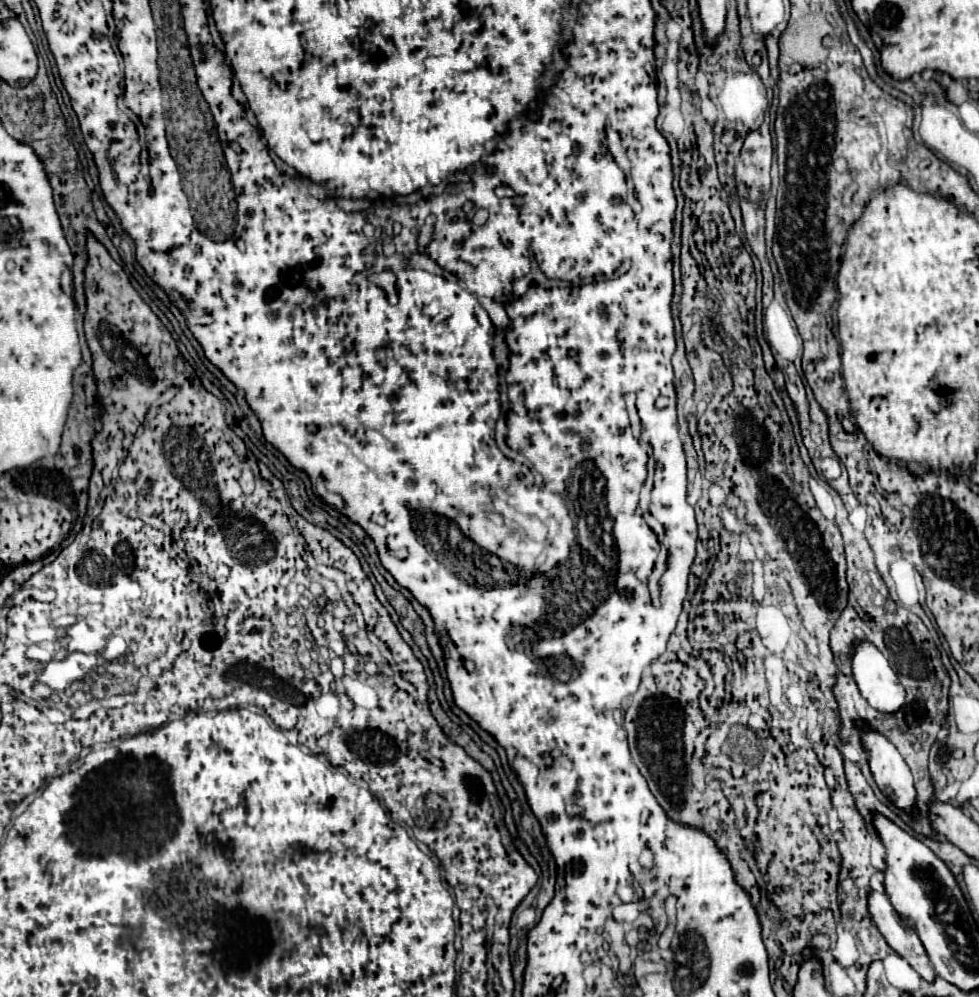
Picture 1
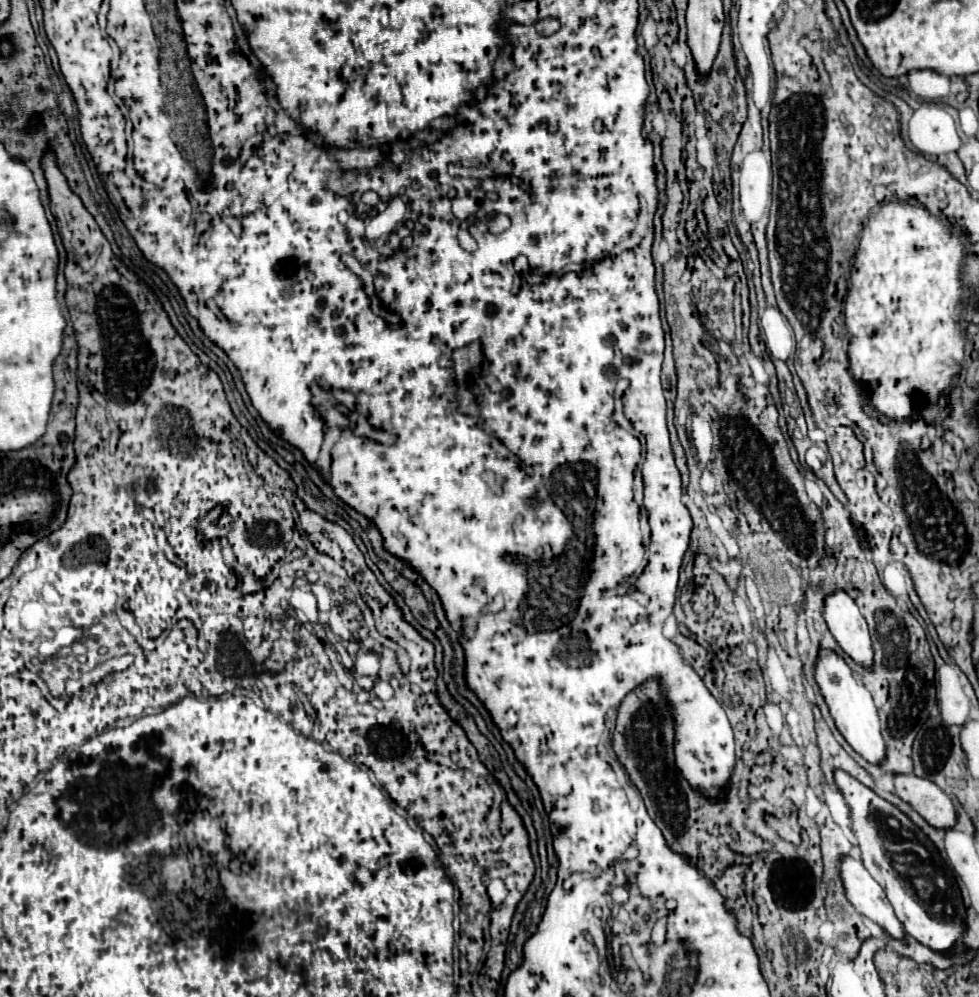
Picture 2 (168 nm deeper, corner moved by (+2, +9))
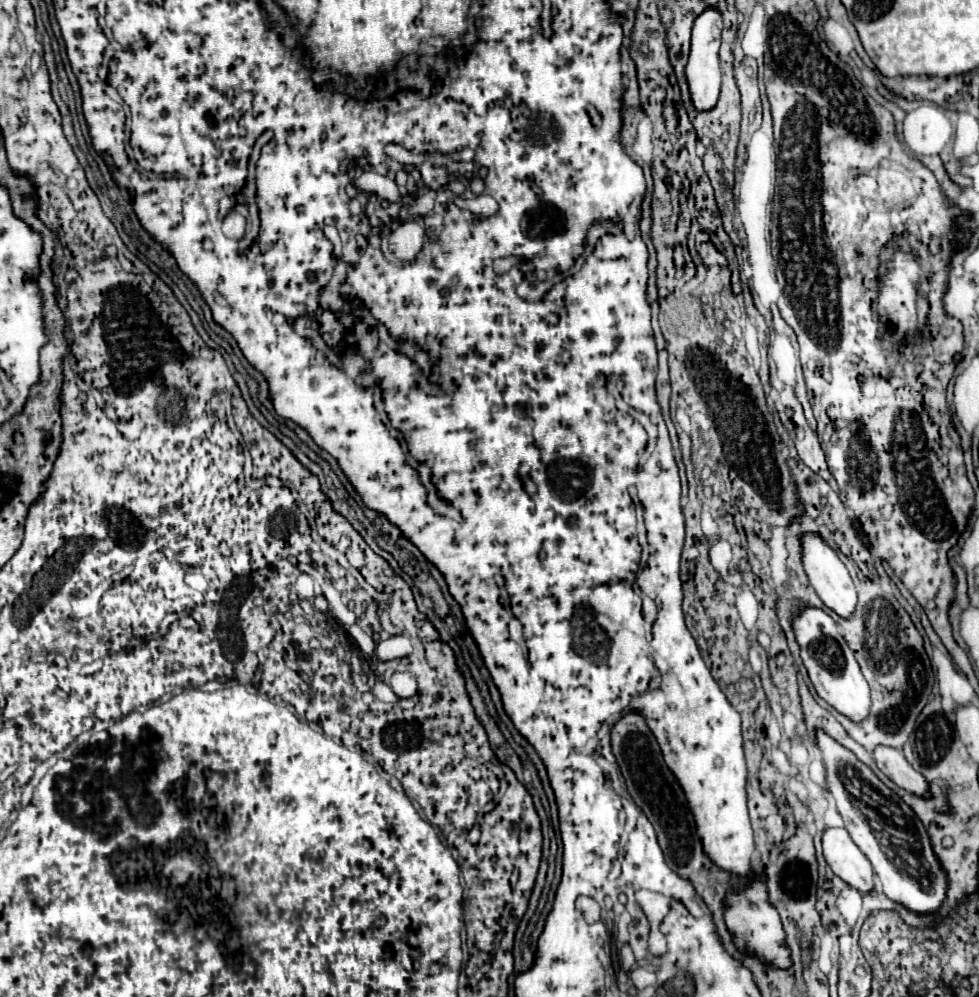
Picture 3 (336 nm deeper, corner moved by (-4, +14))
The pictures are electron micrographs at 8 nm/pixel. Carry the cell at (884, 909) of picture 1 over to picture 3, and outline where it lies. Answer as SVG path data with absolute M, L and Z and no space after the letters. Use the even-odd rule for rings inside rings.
M826 828L822 834L822 850L832 872L846 884L860 892L874 888L872 864L844 828Z

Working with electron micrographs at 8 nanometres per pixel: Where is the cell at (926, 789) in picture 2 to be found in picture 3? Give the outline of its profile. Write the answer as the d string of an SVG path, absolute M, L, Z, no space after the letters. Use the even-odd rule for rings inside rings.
M876 746L874 750L874 760L878 764L878 768L900 788L918 794L918 796L930 796L928 792L928 784L924 780L922 774L918 774L908 760L904 758L904 754L896 748L888 748L888 746Z

